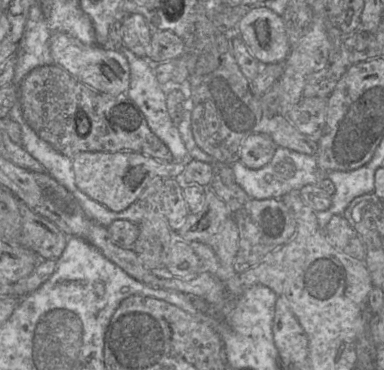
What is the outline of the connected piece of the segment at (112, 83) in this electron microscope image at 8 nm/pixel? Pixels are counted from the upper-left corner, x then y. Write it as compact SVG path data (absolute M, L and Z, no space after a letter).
M54 33L50 37L50 52L55 64L92 89L111 96L127 96L130 67L127 58L116 48L96 44L87 45L67 33Z

